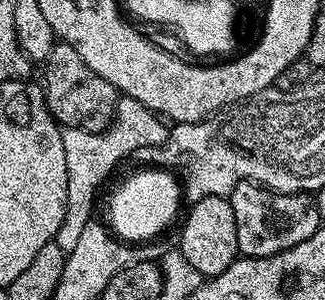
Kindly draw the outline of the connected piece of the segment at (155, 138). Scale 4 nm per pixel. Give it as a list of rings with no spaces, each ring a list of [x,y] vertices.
[[[123,95],[117,102],[114,118],[104,133],[84,133],[82,129],[63,127],[61,140],[64,145],[65,164],[68,171],[68,192],[66,193],[65,216],[57,230],[55,242],[69,253],[76,248],[84,228],[93,219],[92,206],[98,188],[122,161],[131,157],[138,148],[162,146],[169,134],[169,127],[153,110],[132,97]]]

